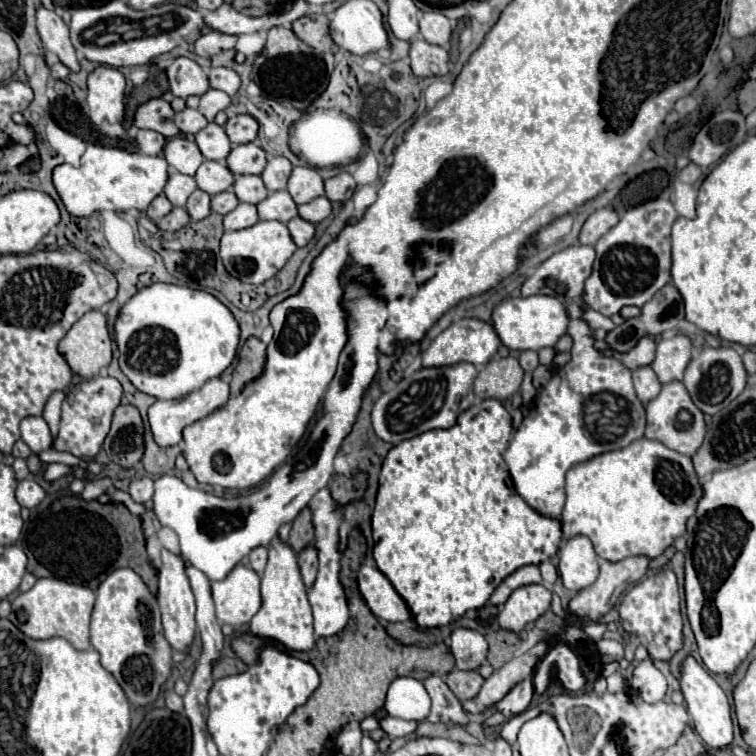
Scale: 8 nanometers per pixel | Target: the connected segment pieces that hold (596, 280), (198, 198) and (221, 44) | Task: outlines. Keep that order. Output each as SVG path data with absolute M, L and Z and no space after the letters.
M652 199L630 207L598 243L594 271L586 279L586 307L612 317L622 307L644 307L666 283L670 283L670 229L678 213L668 199Z
M196 189L196 191L190 195L190 199L188 199L188 203L186 203L186 209L188 209L192 221L206 219L206 217L212 213L210 201L212 201L212 197L210 197L206 191L200 191L200 189Z
M208 31L194 45L196 45L196 55L212 57L212 55L224 51L224 49L232 49L234 43L236 43L236 37L232 37L232 35L222 35L222 33L216 33L216 31Z

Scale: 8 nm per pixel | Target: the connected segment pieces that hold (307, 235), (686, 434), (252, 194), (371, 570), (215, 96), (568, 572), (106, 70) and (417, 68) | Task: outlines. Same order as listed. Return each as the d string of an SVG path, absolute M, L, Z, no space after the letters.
M302 217L292 219L292 221L288 223L288 229L290 229L290 235L292 235L292 239L294 239L294 243L296 243L298 247L308 245L308 243L312 241L312 237L314 237L314 225L308 223L308 221L304 221Z
M672 381L662 387L660 395L646 405L646 417L648 417L644 433L646 439L660 441L666 447L688 457L692 457L704 443L704 431L706 431L704 413L692 403L686 387L680 381Z
M238 175L234 181L234 193L244 203L260 203L268 197L268 189L264 187L262 177L258 175Z
M360 565L358 569L358 589L368 605L368 609L382 621L406 621L412 619L404 599L396 593L392 583L376 567Z
M208 89L202 97L200 97L200 113L208 119L208 121L214 121L216 113L224 111L228 105L230 105L230 97L224 93L224 91L218 91L218 89Z
M578 535L564 543L558 561L558 573L562 583L572 591L580 591L596 581L598 557L588 537Z
M96 67L88 75L88 107L96 125L124 121L124 75L114 67Z
M420 39L420 41L412 41L410 61L416 77L438 77L448 73L450 57L444 47Z

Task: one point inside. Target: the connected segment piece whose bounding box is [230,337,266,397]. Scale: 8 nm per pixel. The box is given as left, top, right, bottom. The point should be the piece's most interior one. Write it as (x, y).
(252, 361)

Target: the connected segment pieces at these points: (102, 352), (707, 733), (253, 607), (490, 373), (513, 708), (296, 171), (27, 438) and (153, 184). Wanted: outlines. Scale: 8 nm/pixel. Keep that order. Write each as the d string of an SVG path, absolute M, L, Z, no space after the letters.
M102 311L86 313L58 345L68 365L80 377L94 377L112 361L112 339Z
M688 657L682 663L682 677L680 677L680 687L686 699L686 707L690 713L690 721L694 731L700 735L700 739L712 747L712 749L728 749L734 739L734 725L730 717L730 703L720 685L712 679L712 675L698 665L692 657Z
M236 565L226 579L212 581L212 597L220 623L232 627L250 623L260 609L260 577L252 569Z
M514 357L490 361L474 381L474 393L478 399L506 401L518 393L524 379L524 369Z
M528 677L528 679L524 679L524 681L520 681L520 683L496 705L496 709L498 709L502 715L506 715L506 717L520 715L520 713L524 713L524 711L528 709L530 701L532 701L532 695L534 695L534 683L532 683L532 679Z
M294 167L288 179L288 191L298 205L310 203L324 195L324 179L312 167Z
M26 417L26 419L22 419L20 431L22 431L22 441L34 453L40 453L40 451L52 447L52 435L50 435L50 429L48 429L48 425L46 425L46 421L42 417Z
M99 143L88 144L82 155L80 169L72 165L60 165L54 169L54 187L60 193L66 209L76 217L88 217L94 211L144 211L152 199L156 199L168 181L168 163L164 157L150 157L144 153L131 153Z

